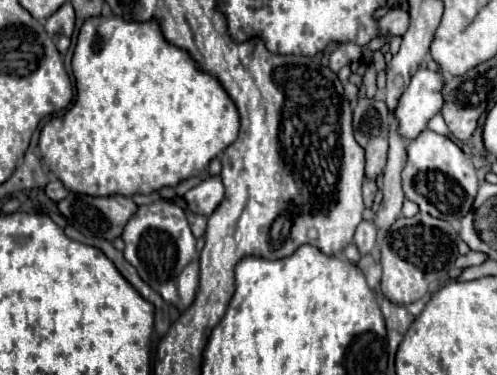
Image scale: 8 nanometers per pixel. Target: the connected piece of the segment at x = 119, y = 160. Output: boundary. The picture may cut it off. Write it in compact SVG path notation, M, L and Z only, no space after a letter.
M92 17L88 19L78 35L78 43L74 49L74 59L72 59L72 69L74 69L74 79L76 79L76 89L78 89L78 97L76 103L72 105L72 109L68 109L62 117L54 117L50 119L42 133L40 133L40 153L42 153L42 161L44 165L64 183L64 187L68 191L74 193L82 193L82 195L92 195L92 197L110 197L110 195L124 195L124 197L132 197L136 193L154 193L160 191L164 187L176 187L180 181L200 175L202 171L206 171L208 163L222 153L230 143L236 141L238 137L238 129L240 129L240 121L238 121L238 111L236 105L232 103L232 99L226 95L226 91L222 89L222 85L210 77L208 73L202 73L196 63L190 59L190 55L174 45L170 45L168 41L164 41L164 37L160 35L158 23L156 21L148 21L148 23L128 23L122 21L120 17L110 17L110 19L102 19L102 17Z

